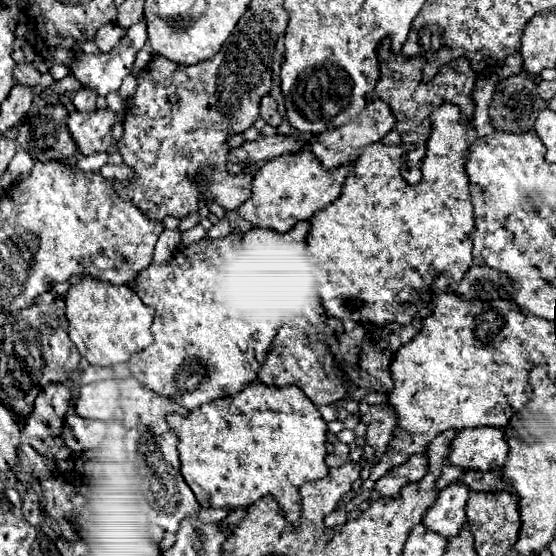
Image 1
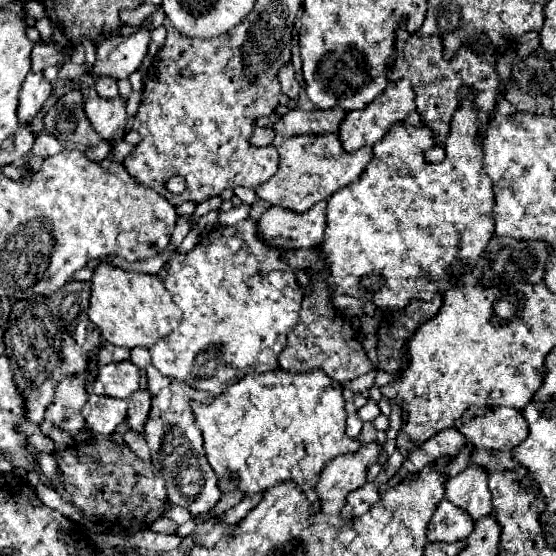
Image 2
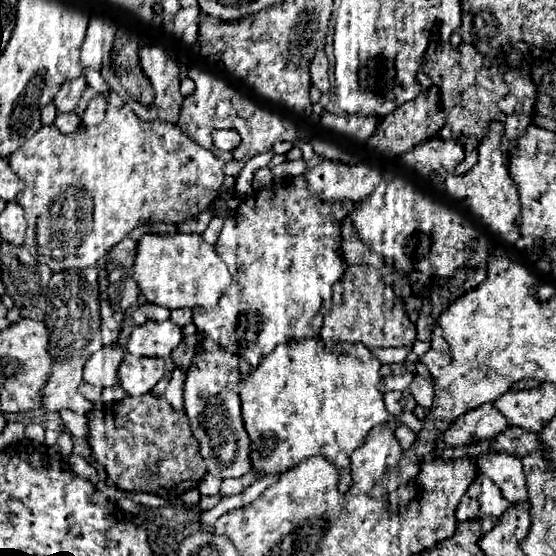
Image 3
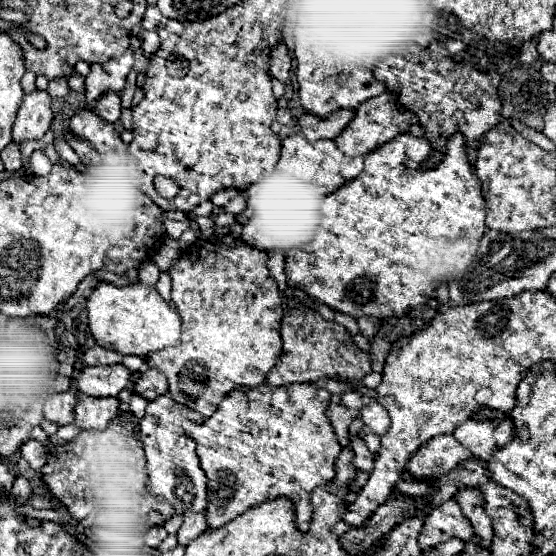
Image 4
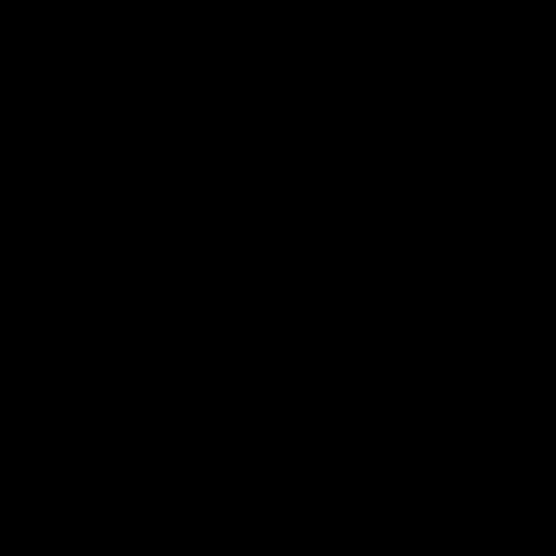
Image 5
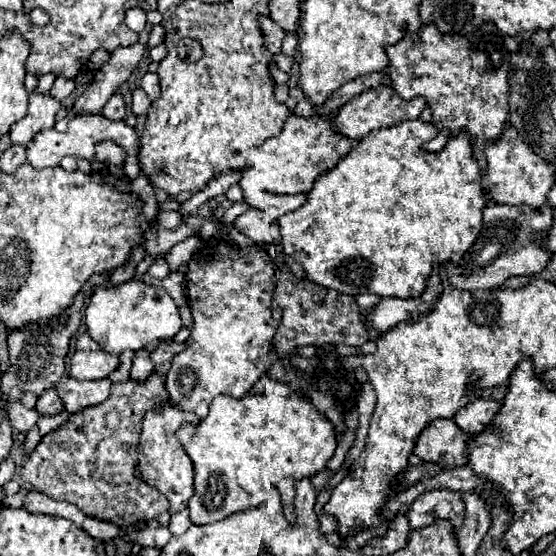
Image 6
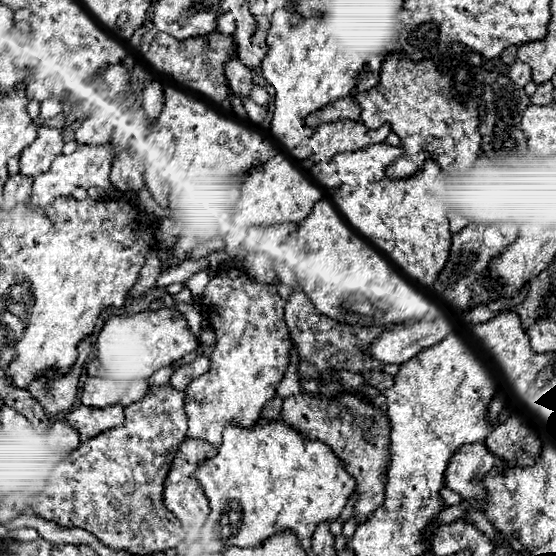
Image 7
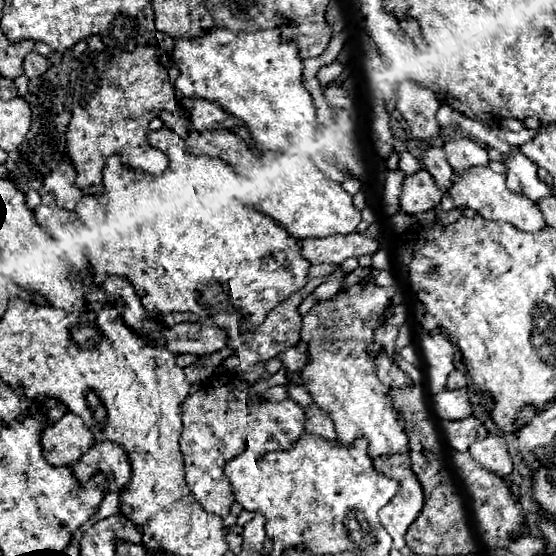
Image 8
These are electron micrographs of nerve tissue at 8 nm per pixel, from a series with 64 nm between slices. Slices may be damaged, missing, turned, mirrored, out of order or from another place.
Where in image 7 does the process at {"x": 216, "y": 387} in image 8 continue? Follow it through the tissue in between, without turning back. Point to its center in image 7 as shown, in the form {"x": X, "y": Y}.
{"x": 359, "y": 435}

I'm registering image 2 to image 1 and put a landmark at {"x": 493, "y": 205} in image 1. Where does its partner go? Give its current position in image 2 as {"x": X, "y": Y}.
{"x": 516, "y": 180}

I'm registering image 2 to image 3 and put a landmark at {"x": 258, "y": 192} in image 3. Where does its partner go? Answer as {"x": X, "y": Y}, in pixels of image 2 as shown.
{"x": 204, "y": 239}

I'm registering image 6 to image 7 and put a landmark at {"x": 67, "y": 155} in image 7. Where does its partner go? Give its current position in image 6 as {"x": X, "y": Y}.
{"x": 56, "y": 133}

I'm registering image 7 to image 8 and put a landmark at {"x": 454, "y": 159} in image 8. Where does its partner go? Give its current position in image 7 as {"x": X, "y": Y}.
{"x": 100, "y": 142}

